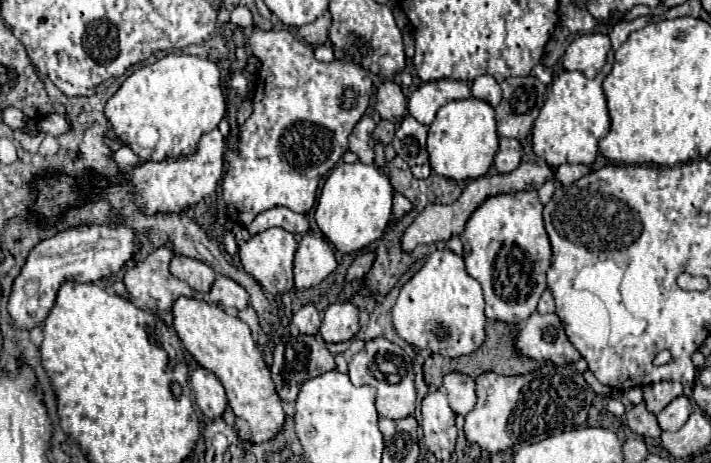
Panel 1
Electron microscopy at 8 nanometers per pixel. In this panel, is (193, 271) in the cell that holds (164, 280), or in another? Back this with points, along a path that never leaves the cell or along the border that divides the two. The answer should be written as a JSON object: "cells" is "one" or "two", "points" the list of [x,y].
{"cells":"two","points":[[175,254],[170,263],[170,273],[179,280],[188,283],[199,296]]}

